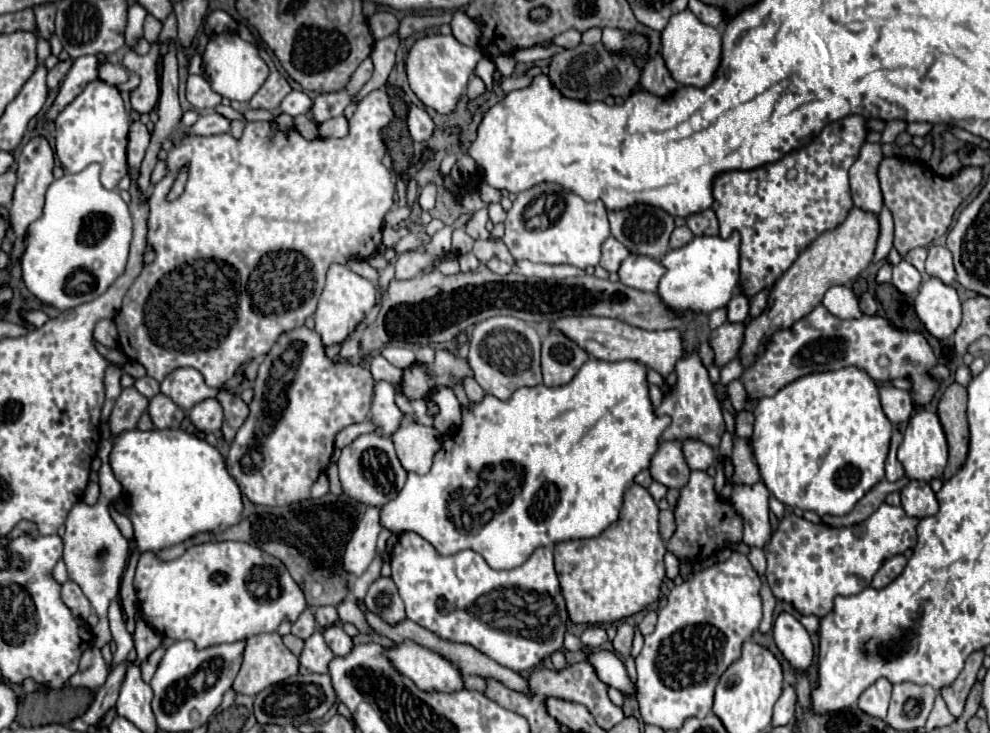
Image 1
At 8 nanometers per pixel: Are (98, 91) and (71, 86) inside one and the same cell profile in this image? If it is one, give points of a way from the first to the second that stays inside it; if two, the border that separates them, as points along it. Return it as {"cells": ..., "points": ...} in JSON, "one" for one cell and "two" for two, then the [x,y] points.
{"cells":"two","points":[[54,122],[59,112],[69,102],[72,102],[85,89],[87,84],[100,80]]}

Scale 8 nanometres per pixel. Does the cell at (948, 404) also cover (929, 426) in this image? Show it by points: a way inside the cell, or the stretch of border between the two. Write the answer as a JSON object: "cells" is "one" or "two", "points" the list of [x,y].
{"cells":"two","points":[[936,412],[941,421],[943,432],[945,432],[948,446],[948,464],[942,479]]}

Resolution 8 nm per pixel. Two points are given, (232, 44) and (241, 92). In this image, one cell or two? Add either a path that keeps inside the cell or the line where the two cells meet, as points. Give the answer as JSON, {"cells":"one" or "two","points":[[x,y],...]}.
{"cells":"one","points":[[238,68]]}

